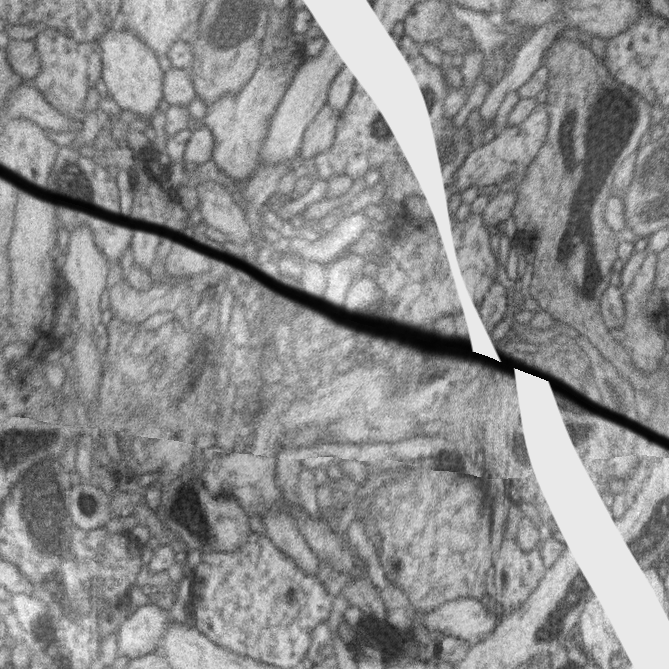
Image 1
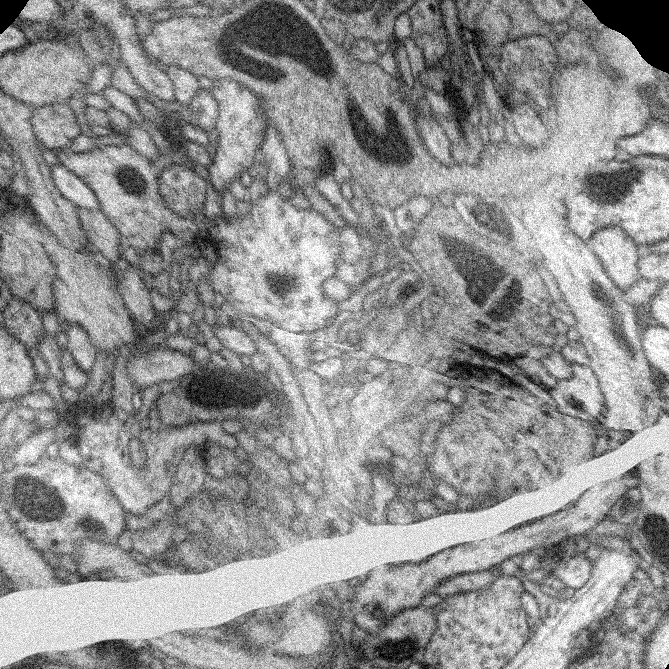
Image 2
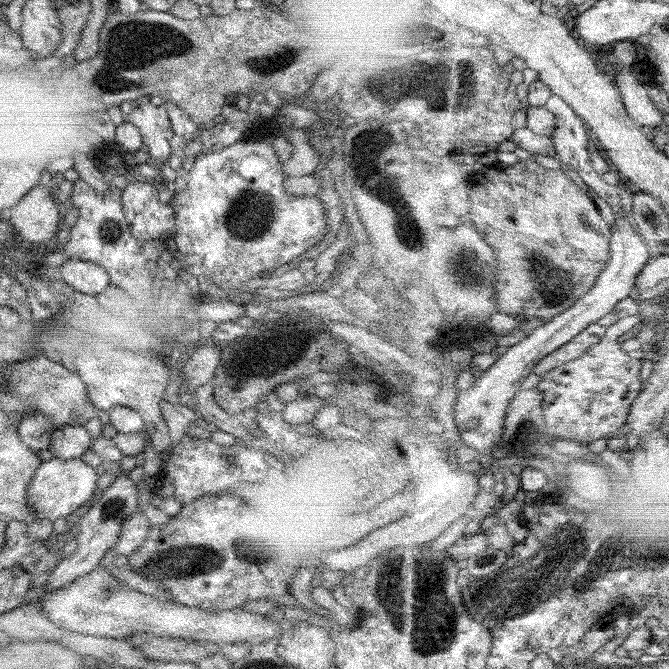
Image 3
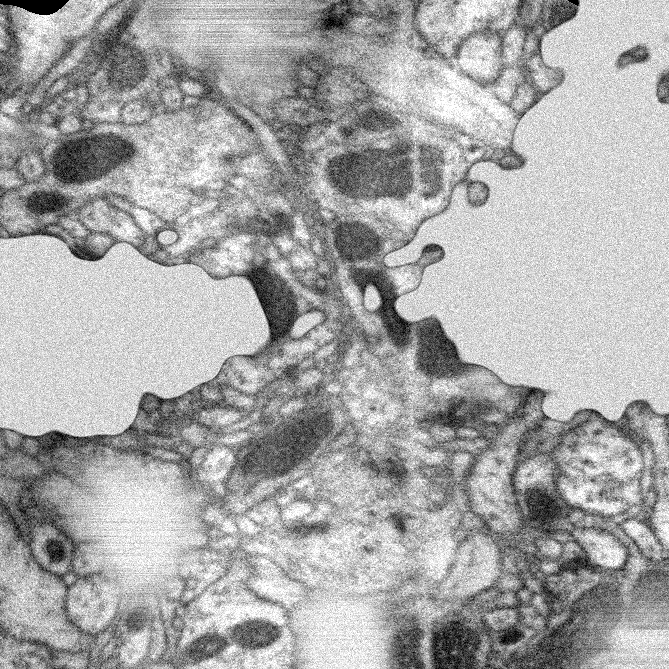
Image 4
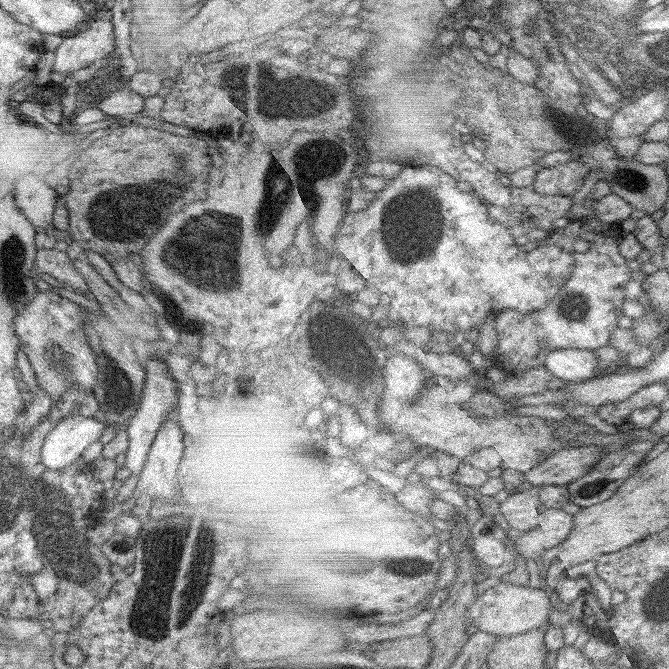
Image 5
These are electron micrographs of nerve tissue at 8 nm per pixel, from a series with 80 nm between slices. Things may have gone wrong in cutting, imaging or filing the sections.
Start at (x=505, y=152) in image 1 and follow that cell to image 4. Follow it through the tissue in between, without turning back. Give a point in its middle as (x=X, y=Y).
(x=100, y=217)

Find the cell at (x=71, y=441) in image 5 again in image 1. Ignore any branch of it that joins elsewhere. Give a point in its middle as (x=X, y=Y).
(x=139, y=637)

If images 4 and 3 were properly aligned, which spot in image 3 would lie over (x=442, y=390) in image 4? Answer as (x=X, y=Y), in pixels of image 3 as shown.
(x=458, y=311)

